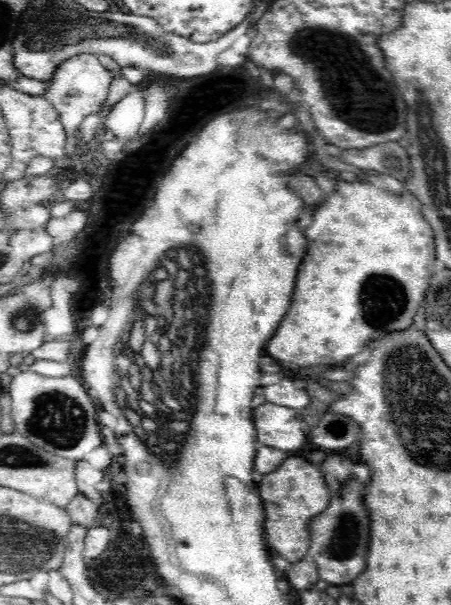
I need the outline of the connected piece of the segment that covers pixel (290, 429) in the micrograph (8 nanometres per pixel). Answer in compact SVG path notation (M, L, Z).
M256 402L253 420L258 444L280 450L296 450L304 444L304 422L299 410L272 402Z

